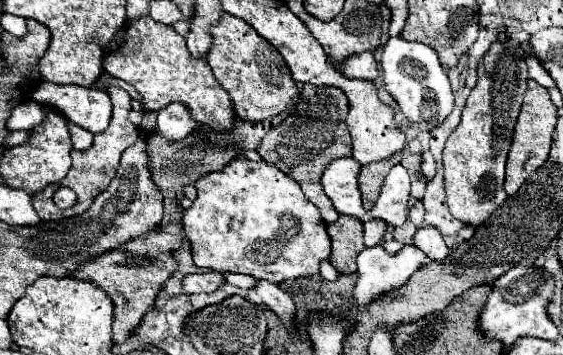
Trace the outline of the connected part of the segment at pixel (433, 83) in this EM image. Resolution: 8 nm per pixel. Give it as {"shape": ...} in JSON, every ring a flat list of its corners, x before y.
{"shape":[[390,37,382,51,382,71,386,91,398,101,400,111,424,131,432,131,440,125,454,107,448,75,444,73,438,55,432,47,422,43,410,43,402,37]]}

